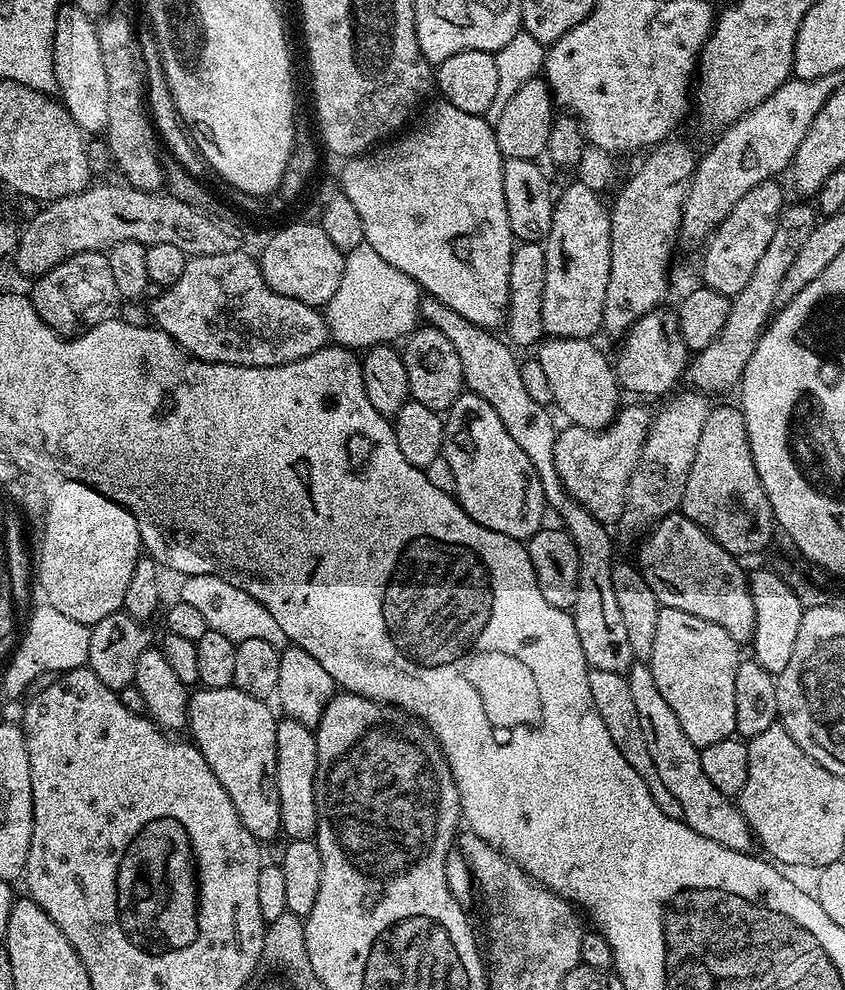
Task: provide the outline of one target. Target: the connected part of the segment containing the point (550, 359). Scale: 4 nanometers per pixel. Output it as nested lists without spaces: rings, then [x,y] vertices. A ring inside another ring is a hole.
[[[557,336],[545,338],[538,345],[538,359],[548,379],[552,404],[557,413],[560,411],[564,416],[572,416],[572,424],[595,432],[603,430],[616,417],[622,407],[622,389],[616,381],[613,361],[604,357],[596,342]]]

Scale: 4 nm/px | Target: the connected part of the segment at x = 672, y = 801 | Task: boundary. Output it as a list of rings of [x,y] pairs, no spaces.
[[[591,669],[588,673],[590,682],[590,694],[594,694],[594,706],[602,718],[602,723],[606,725],[606,730],[610,733],[610,738],[614,738],[614,746],[618,746],[618,751],[634,770],[638,770],[640,777],[646,782],[654,802],[658,802],[658,810],[666,814],[666,818],[678,820],[682,817],[682,806],[670,790],[666,790],[662,778],[658,778],[658,770],[654,770],[654,762],[650,762],[650,750],[646,750],[646,741],[642,738],[642,729],[638,726],[638,706],[634,706],[634,701],[630,699],[630,686],[627,675],[623,672],[612,670]]]

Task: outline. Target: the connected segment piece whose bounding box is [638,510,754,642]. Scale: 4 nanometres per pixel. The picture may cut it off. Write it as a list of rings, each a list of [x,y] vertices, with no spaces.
[[[680,510],[671,512],[669,516],[663,516],[643,537],[643,540],[638,567],[642,578],[646,578],[650,590],[654,590],[654,598],[658,598],[661,606],[686,610],[686,614],[706,618],[706,622],[714,622],[714,626],[722,626],[722,630],[726,630],[726,634],[730,634],[730,638],[738,642],[751,641],[754,630],[754,598],[748,589],[746,572],[736,565],[739,564],[737,557],[722,546],[718,546],[718,542],[714,542],[710,534],[706,534],[706,530],[690,522],[690,518],[686,518]]]

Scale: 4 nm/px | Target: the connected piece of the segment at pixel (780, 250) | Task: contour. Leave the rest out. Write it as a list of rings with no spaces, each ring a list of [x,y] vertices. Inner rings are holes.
[[[808,202],[800,203],[804,204],[789,203],[785,207],[778,222],[778,230],[774,230],[774,238],[770,238],[770,246],[766,246],[750,282],[746,282],[746,287],[731,297],[730,314],[726,314],[726,322],[722,325],[718,338],[714,338],[714,342],[710,342],[710,346],[706,346],[701,352],[695,353],[694,359],[689,363],[686,380],[696,387],[693,389],[713,394],[712,392],[724,392],[727,388],[735,389],[739,385],[746,370],[746,362],[750,362],[750,354],[754,354],[761,334],[777,311],[778,286],[782,286],[782,278],[785,277],[786,270],[790,270],[798,249],[818,223],[813,205]]]

